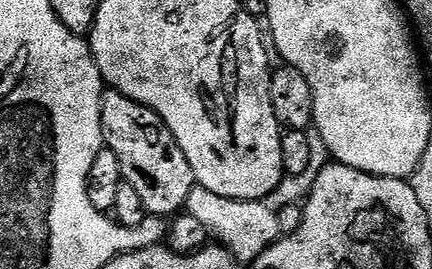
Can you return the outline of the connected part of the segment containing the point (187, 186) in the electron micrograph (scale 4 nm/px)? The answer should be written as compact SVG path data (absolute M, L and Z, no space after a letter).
M106 89L103 96L103 140L119 160L125 182L139 192L149 216L173 216L188 203L195 179L183 148L171 136L167 124L151 108L123 96L118 90Z

